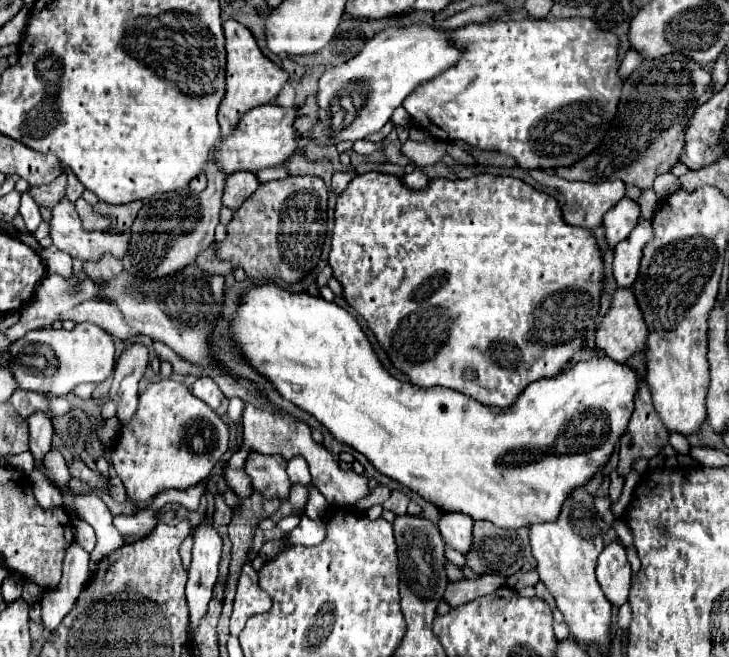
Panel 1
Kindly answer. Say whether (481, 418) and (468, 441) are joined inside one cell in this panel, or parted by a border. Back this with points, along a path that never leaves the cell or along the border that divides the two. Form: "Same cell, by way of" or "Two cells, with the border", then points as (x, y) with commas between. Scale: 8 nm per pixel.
Same cell, by way of (466, 425)

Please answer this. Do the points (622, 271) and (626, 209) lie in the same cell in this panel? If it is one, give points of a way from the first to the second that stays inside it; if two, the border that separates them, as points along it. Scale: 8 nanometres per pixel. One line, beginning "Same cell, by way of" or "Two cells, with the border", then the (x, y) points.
Two cells, with the border (614, 248), (617, 244), (627, 239), (631, 230), (635, 228), (640, 220)

